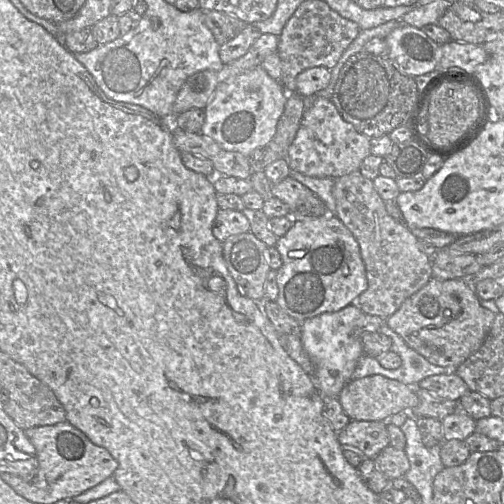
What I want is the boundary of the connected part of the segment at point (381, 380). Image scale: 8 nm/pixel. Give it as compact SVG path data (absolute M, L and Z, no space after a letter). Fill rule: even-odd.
M372 375L351 379L340 392L338 400L350 420L386 422L396 413L414 409L418 404L418 395L414 386L407 386L381 375Z

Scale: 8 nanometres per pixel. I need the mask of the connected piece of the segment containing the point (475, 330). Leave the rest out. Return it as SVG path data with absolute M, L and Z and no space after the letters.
M431 278L419 291L407 298L385 324L431 364L455 369L483 344L495 314L480 304L468 279Z

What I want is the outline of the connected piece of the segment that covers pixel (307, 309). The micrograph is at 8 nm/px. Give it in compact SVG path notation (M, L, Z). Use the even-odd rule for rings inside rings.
M334 215L294 217L291 228L278 238L275 247L282 258L282 266L276 271L279 290L276 303L286 314L299 322L356 304L357 298L367 289L367 275L359 244L349 229Z

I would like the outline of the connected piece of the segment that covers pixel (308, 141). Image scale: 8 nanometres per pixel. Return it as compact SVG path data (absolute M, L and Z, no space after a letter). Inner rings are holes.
M317 97L305 110L286 159L291 170L306 176L338 178L359 171L363 160L370 154L370 139L343 119L331 99Z

